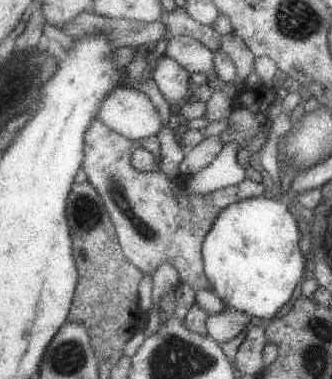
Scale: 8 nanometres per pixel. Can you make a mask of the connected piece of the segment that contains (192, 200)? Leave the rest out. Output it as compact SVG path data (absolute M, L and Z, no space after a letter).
M100 118L93 121L91 129L85 135L85 159L82 170L86 173L88 181L97 189L107 211L113 220L117 237L122 245L122 251L126 257L137 265L145 273L155 273L161 263L170 263L180 275L180 283L189 283L195 291L207 289L215 294L209 279L207 279L205 264L203 261L203 249L206 236L211 232L219 215L227 207L245 201L245 199L257 199L266 195L265 187L259 182L245 179L241 183L231 185L216 191L211 191L207 195L191 195L189 189L185 187L181 176L169 177L160 170L143 173L137 171L131 165L131 157L136 153L134 142L123 135L113 131Z

